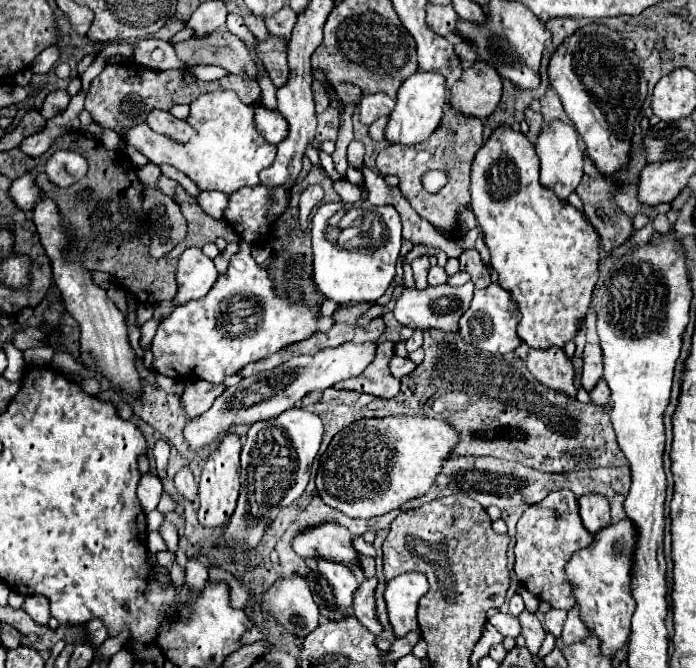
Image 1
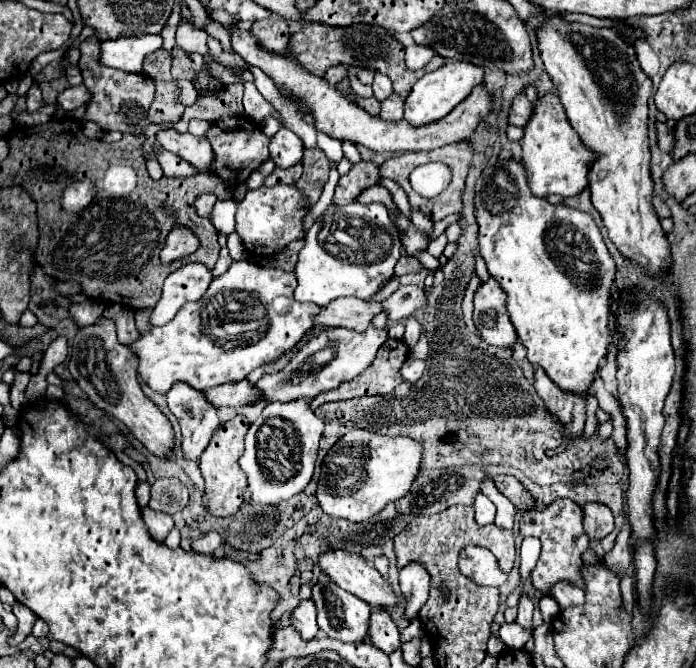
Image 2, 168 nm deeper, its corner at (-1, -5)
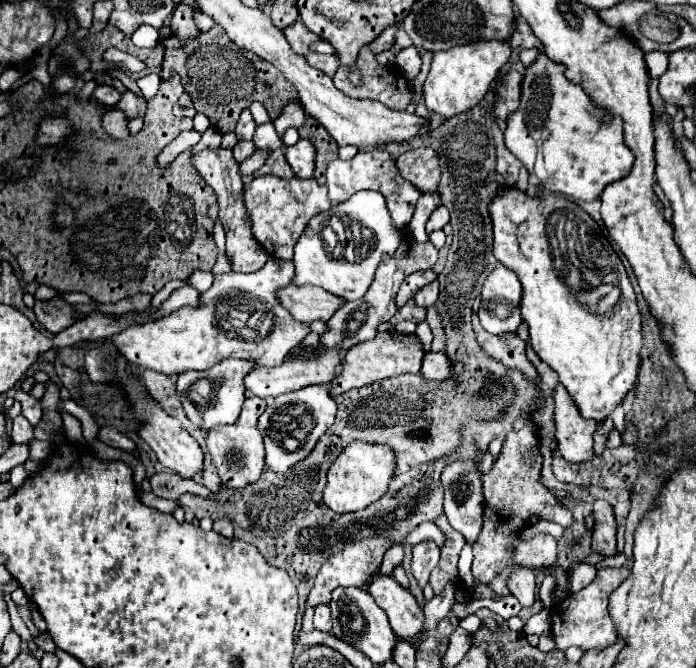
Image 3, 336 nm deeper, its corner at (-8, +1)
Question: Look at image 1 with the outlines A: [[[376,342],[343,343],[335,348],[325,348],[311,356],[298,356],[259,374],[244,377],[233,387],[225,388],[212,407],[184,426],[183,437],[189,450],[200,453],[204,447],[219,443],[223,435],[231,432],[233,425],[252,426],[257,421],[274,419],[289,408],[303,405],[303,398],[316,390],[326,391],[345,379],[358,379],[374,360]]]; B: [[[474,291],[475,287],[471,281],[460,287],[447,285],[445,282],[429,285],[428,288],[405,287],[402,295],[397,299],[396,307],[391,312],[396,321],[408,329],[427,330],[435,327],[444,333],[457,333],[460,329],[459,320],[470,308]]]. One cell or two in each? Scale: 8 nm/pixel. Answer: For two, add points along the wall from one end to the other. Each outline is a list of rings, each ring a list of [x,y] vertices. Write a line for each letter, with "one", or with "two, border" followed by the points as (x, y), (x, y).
A: one
B: one

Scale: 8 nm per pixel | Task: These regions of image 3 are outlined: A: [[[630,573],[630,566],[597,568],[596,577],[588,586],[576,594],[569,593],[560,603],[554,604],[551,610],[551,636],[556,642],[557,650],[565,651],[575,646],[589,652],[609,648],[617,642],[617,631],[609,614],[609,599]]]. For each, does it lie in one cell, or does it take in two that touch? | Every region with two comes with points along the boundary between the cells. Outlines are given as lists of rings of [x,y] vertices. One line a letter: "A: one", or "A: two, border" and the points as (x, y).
A: one

